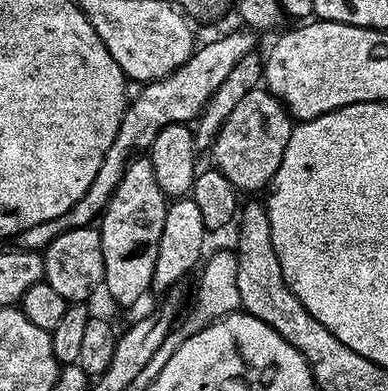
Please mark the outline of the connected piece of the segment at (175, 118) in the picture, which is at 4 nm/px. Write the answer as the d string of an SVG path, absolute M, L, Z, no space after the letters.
M250 30L230 32L211 44L195 47L194 53L188 58L184 66L177 68L159 80L151 80L139 92L139 96L131 99L126 105L126 112L120 122L120 130L108 146L108 154L104 154L104 162L100 162L100 170L96 170L96 178L80 202L62 216L48 222L40 222L40 226L32 226L32 230L24 230L16 237L17 243L29 252L42 252L62 232L70 228L91 227L106 210L106 204L112 198L120 178L124 178L127 168L139 154L145 153L156 142L156 134L164 130L164 126L173 124L190 124L197 121L204 110L208 98L216 94L220 82L228 78L232 66L244 58L244 54L255 51L255 33Z

